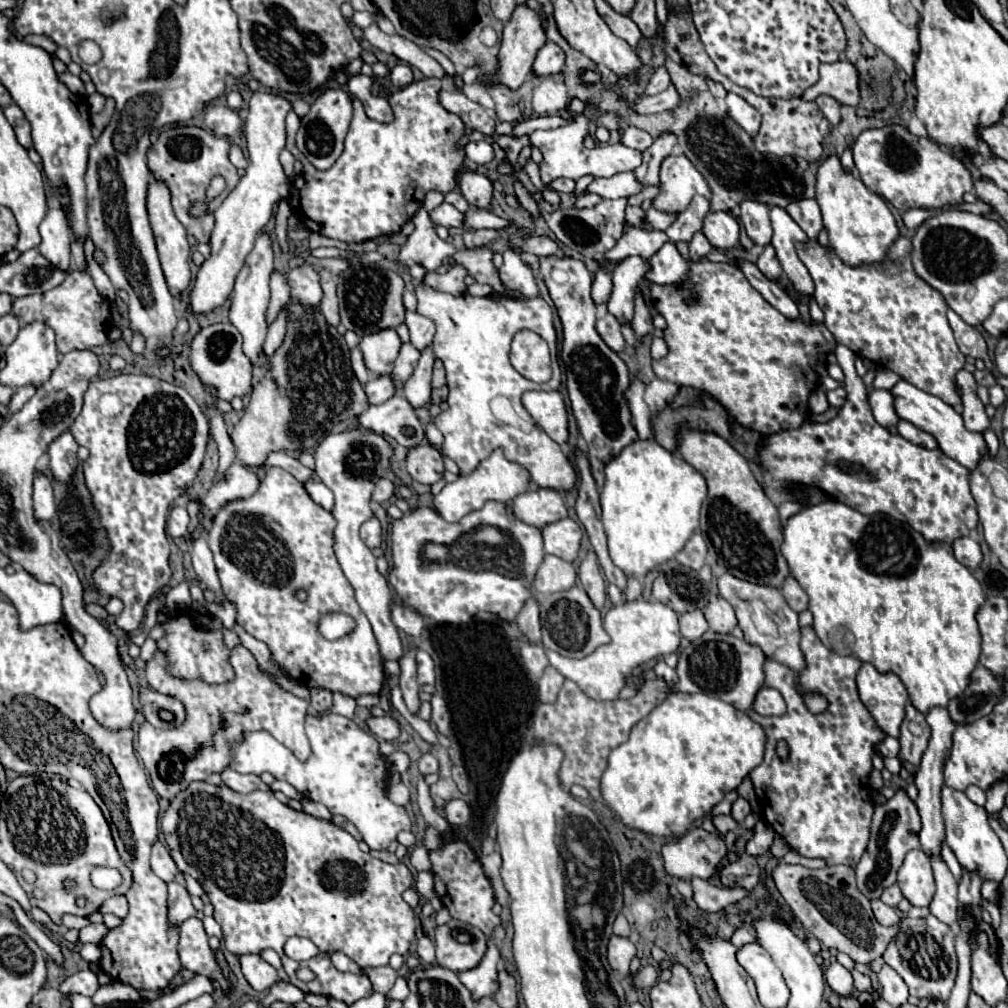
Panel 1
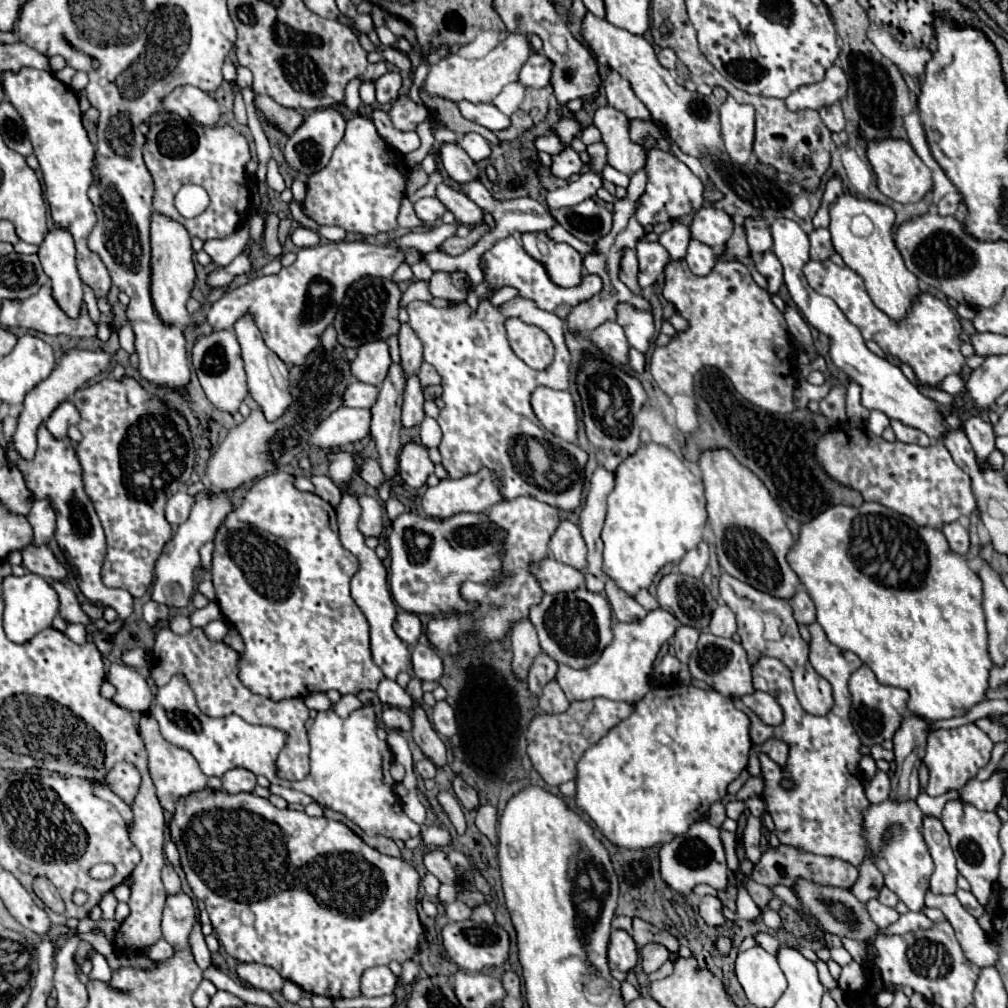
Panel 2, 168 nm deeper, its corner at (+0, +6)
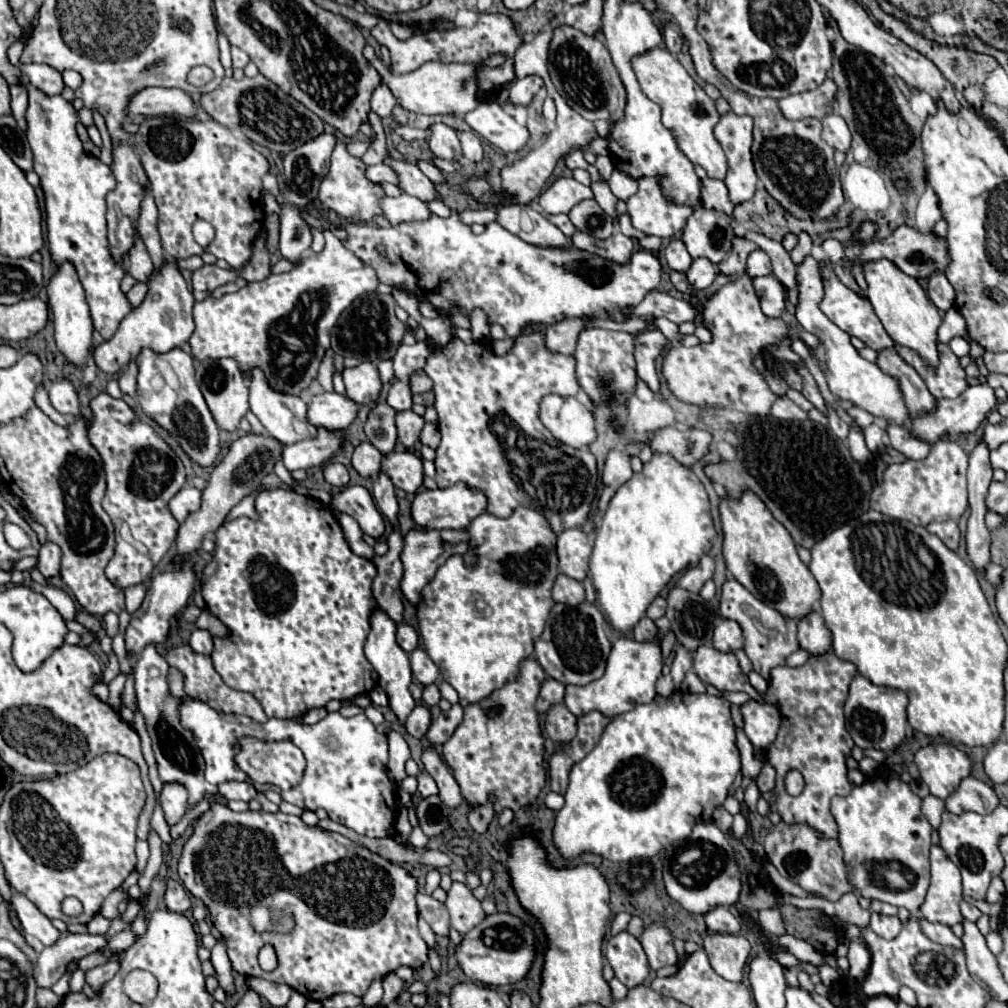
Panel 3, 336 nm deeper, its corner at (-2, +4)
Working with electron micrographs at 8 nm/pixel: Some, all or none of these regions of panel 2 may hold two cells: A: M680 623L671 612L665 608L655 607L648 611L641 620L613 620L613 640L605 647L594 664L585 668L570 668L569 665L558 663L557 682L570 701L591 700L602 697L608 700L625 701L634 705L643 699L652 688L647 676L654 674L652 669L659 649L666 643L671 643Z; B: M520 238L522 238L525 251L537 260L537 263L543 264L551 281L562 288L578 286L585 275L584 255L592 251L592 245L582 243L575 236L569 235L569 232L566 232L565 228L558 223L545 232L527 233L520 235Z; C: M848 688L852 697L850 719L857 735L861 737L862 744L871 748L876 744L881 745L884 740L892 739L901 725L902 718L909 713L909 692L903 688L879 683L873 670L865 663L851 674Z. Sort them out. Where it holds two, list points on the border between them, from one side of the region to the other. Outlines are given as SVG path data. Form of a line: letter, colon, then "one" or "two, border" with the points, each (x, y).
A: one
B: two, border (544, 233), (554, 241), (568, 243), (583, 255)
C: one

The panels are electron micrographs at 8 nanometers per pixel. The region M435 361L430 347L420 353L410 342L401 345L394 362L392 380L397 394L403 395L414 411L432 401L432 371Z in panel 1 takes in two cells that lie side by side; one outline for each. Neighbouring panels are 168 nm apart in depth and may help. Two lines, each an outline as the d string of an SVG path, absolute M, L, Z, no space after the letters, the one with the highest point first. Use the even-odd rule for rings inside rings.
M410 342L401 345L392 373L392 380L397 394L401 394L402 390L404 390L405 383L408 382L409 377L413 374L419 357L421 357L421 353Z
M428 347L421 353L413 374L402 390L401 395L414 411L432 401L432 371L435 361L432 348Z

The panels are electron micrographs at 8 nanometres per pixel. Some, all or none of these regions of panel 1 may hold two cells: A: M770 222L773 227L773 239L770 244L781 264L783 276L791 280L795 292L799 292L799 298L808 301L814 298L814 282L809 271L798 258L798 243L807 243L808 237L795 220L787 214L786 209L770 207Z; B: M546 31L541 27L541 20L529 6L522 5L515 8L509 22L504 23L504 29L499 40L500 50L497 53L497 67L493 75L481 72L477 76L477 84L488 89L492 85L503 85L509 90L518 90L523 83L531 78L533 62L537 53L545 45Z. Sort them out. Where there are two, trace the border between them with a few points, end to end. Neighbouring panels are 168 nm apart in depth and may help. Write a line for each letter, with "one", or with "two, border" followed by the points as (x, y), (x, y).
A: one
B: one

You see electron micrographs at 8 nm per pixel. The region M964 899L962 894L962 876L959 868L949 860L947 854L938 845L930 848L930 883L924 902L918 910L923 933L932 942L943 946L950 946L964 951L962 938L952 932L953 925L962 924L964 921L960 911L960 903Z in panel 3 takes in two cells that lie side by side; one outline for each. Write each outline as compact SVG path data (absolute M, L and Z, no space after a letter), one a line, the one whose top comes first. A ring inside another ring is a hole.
M938 845L930 848L930 883L918 916L936 925L948 926L962 924L960 911L962 876L959 868L949 860Z
M919 917L923 933L932 942L943 946L950 946L964 951L962 938L958 938L948 926L936 925L936 923L928 922L923 917Z

